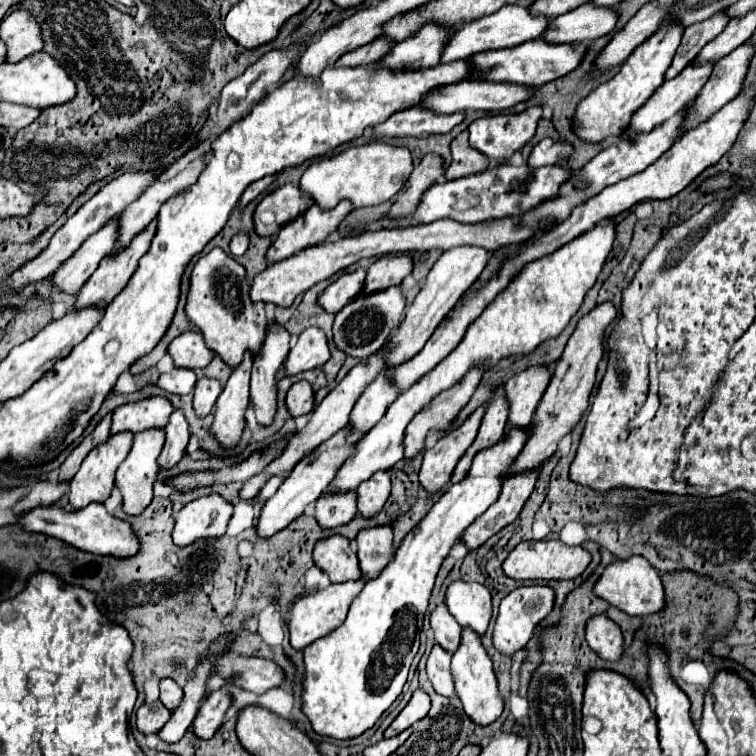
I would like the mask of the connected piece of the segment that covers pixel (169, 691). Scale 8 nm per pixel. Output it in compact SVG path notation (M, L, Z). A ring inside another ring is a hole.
M161 679L161 703L173 711L183 699L183 689L173 679Z

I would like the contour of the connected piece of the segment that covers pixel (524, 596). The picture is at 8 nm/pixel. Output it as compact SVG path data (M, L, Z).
M531 585L531 587L517 587L515 591L511 591L499 607L499 617L495 623L495 631L493 631L493 645L499 653L505 655L513 655L519 649L523 649L529 639L535 633L535 627L551 613L555 603L555 591L551 587L545 585Z

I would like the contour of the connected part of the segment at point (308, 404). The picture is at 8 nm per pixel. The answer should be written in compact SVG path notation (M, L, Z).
M297 381L289 393L287 393L287 409L291 417L301 417L309 415L315 409L315 391L311 383L307 381Z

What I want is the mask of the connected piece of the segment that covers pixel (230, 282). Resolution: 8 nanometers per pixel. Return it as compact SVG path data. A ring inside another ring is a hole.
M215 247L209 255L197 261L191 273L191 289L185 311L203 333L207 347L231 369L243 361L245 351L249 351L253 359L257 353L261 353L261 343L265 341L265 329L269 325L265 305L249 299L249 281L245 277L245 269L223 249Z

